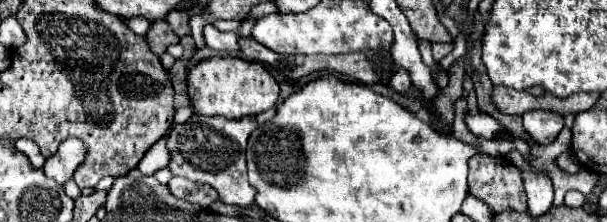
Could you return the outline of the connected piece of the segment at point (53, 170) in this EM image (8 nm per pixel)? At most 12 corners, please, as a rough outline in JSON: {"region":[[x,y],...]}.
{"region":[[66,138],[44,164],[48,178],[64,184],[86,154],[78,138]]}

